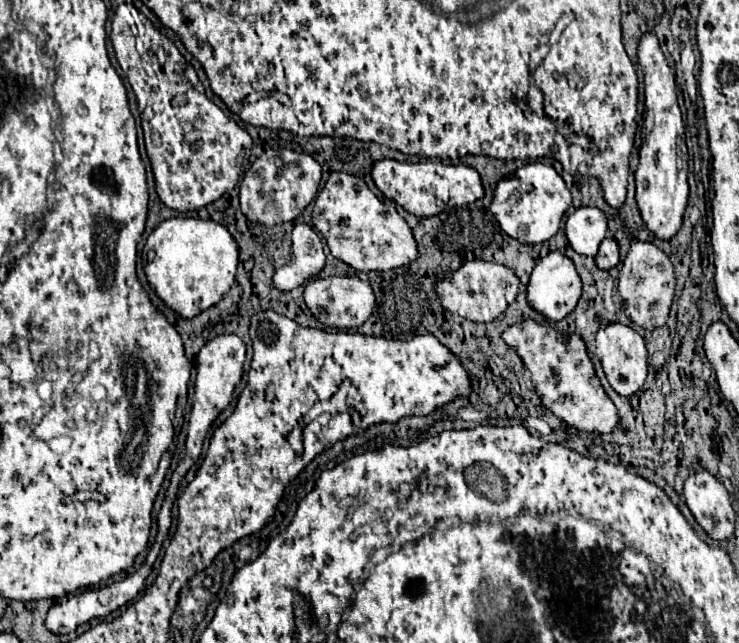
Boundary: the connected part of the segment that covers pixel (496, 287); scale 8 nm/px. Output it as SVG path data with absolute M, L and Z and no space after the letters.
M474 260L466 262L456 272L446 272L440 278L436 290L440 292L440 302L450 312L474 322L492 322L516 300L518 288L520 288L520 278L508 266L486 260Z

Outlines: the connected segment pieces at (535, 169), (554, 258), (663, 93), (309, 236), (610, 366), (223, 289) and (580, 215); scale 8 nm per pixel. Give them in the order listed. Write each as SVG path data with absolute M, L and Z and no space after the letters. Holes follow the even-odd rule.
M526 164L520 168L520 178L504 178L496 186L492 200L492 214L500 228L522 244L542 244L550 240L558 230L564 212L572 204L572 194L566 188L562 176L548 164Z
M558 250L550 252L546 258L542 258L530 276L530 284L528 284L530 304L554 322L562 320L566 314L570 314L574 310L580 294L582 294L582 282L580 282L578 270L576 270L574 262Z
M648 32L642 36L638 46L638 62L644 73L644 95L646 114L652 112L652 128L642 138L640 148L640 164L636 174L636 202L638 212L646 224L646 228L658 238L670 242L684 218L684 210L688 206L688 176L682 172L678 165L688 165L688 150L685 143L685 123L680 114L678 98L676 98L677 87L674 76L666 64L666 58L660 50L658 38Z
M296 224L291 240L294 258L290 264L278 268L272 278L272 285L282 291L291 291L302 285L308 278L316 276L326 264L322 242L310 226Z
M608 324L606 328L598 330L596 334L596 354L602 362L604 374L610 382L610 386L620 394L620 396L632 396L638 392L646 380L648 372L648 352L644 346L642 336L624 324Z
M170 218L164 220L150 236L144 248L144 272L154 288L154 292L166 302L168 308L178 312L184 318L194 318L202 310L214 306L222 300L222 296L232 288L238 266L238 242L230 234L230 230L218 222L202 220L202 218ZM154 250L154 260L148 260L148 252Z
M582 206L566 220L566 236L570 246L584 256L596 256L600 242L606 238L606 214L594 206Z

